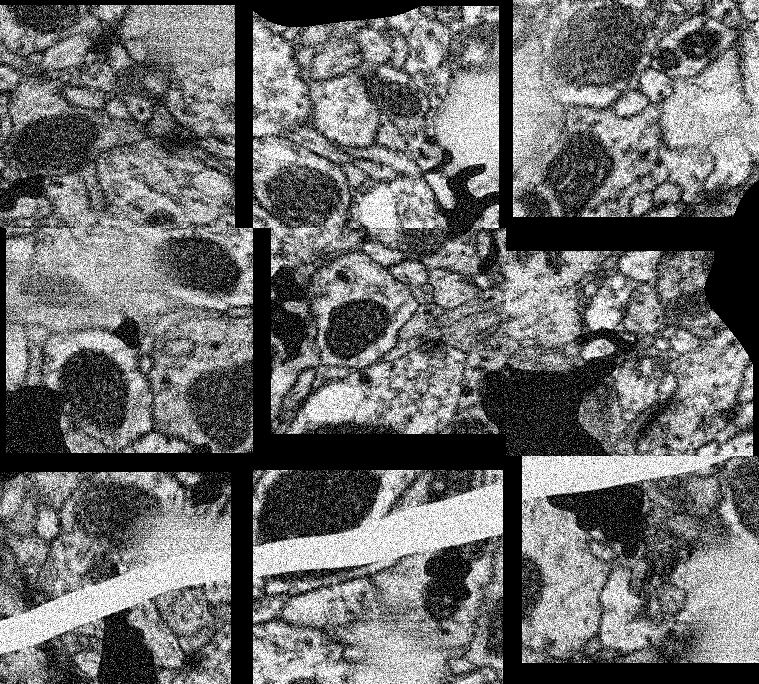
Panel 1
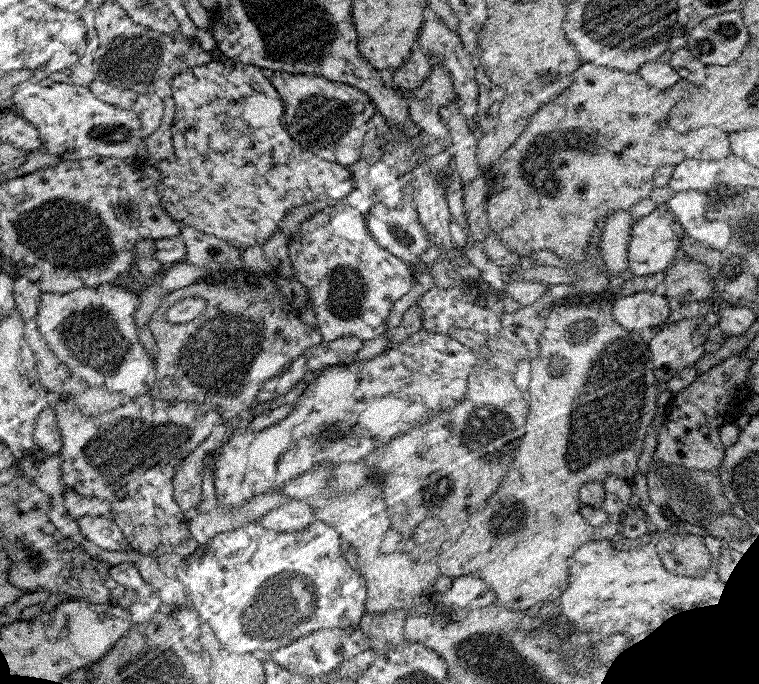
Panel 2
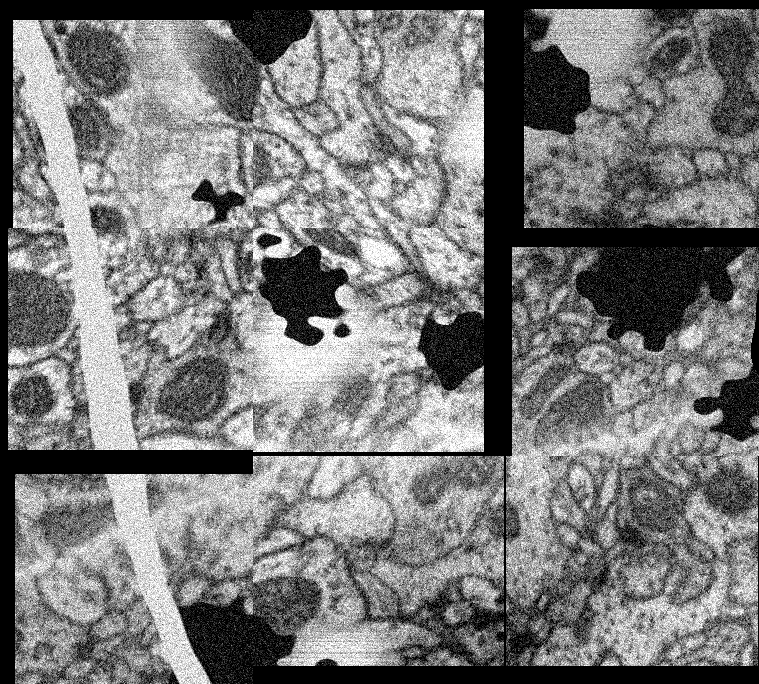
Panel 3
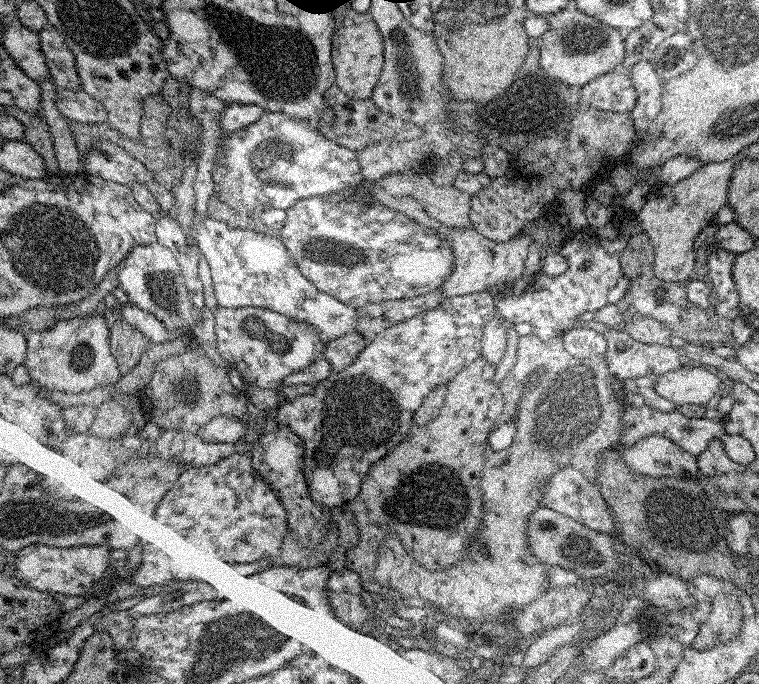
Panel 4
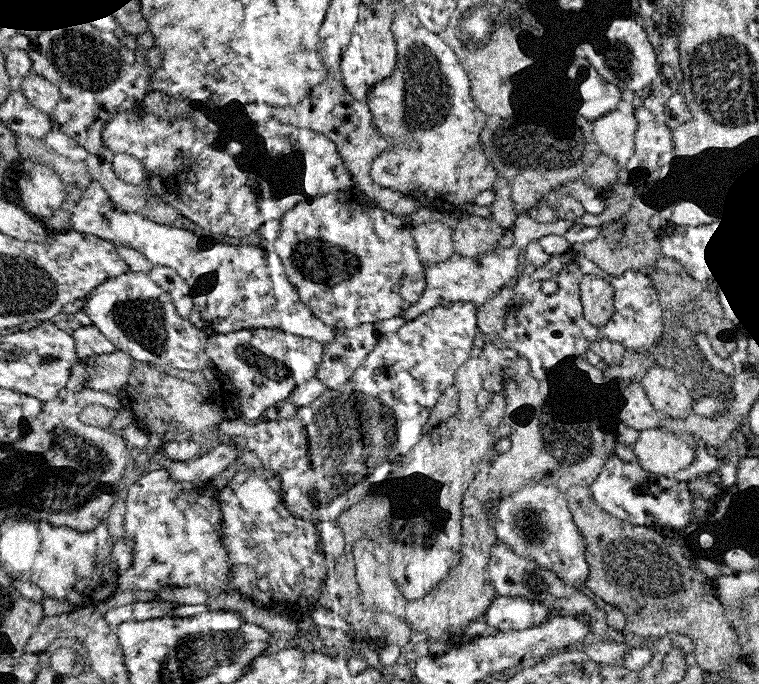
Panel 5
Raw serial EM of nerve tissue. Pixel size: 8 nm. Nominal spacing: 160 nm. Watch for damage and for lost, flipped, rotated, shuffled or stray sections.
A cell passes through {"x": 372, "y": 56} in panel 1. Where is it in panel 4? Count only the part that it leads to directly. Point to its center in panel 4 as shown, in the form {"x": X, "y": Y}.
{"x": 358, "y": 51}

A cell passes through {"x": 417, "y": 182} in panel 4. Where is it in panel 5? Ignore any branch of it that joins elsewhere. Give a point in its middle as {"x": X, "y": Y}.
{"x": 436, "y": 242}

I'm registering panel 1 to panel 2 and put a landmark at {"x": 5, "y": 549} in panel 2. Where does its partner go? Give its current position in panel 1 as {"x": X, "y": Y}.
{"x": 2, "y": 679}

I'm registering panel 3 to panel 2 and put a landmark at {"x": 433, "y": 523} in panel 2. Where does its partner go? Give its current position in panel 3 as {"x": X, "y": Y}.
{"x": 437, "y": 529}

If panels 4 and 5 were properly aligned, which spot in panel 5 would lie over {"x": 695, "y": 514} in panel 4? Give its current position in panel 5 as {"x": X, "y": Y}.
{"x": 662, "y": 570}

